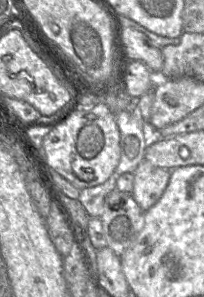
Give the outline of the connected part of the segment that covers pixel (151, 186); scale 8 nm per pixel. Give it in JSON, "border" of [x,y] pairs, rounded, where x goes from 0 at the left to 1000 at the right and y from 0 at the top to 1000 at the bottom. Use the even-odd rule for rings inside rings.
{"border":[[[701,535],[657,576],[647,663],[711,714],[804,650],[833,606],[838,572],[770,562]]]}

